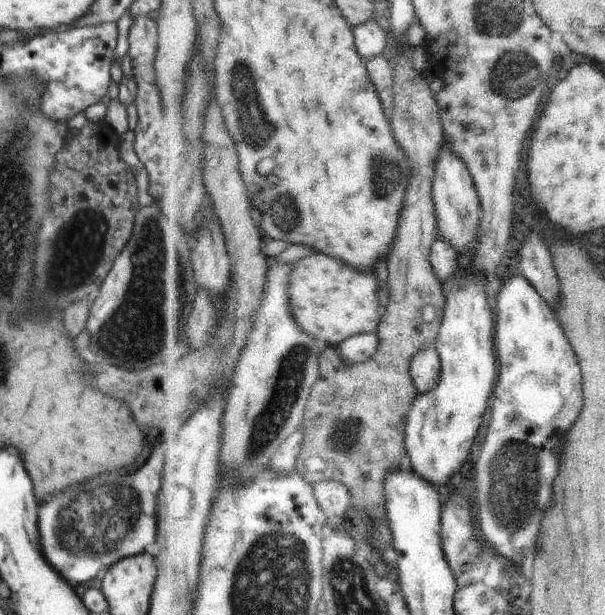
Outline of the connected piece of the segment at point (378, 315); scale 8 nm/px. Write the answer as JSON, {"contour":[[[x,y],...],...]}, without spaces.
{"contour":[[[313,253],[294,265],[289,284],[291,308],[307,334],[338,347],[354,336],[380,330],[386,311],[379,302],[377,274],[365,274],[343,260],[321,253]]]}

